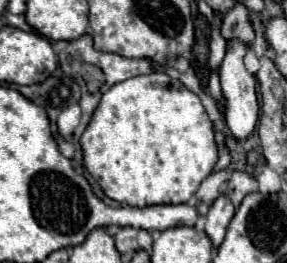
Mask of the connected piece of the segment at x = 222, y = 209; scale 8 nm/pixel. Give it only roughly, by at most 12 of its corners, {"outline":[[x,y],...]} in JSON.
{"outline":[[220,193],[206,215],[214,247],[224,241],[234,203]]}

